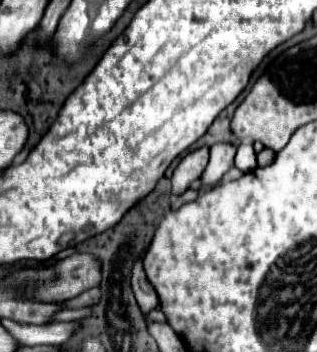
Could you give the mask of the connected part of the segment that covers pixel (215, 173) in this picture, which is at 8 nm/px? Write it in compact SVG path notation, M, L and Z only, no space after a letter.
M227 143L213 145L209 165L201 175L201 185L203 187L217 185L223 179L223 175L233 167L233 157L235 157L235 147L233 145L227 145Z

